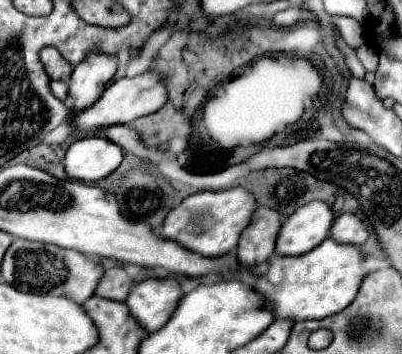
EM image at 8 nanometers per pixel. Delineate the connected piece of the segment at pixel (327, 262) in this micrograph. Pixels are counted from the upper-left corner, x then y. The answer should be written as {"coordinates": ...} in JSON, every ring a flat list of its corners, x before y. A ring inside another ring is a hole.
{"coordinates":[[327,237,319,247,305,255,297,257,281,257,273,255,269,261,267,271,257,279,255,291,265,295,277,319,325,319,333,313,345,309,357,295,359,283,363,283,365,275,369,273,363,267,365,255,357,245,337,243]]}

